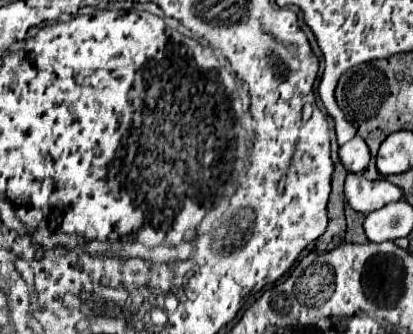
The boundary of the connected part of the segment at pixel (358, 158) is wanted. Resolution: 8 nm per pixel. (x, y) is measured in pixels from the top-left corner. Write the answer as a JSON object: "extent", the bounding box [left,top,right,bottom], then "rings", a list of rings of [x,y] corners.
{"extent":[340,135,370,173],"rings":[[[356,135],[346,145],[340,147],[340,159],[350,173],[362,173],[370,161],[370,149],[366,141],[360,135]]]}

